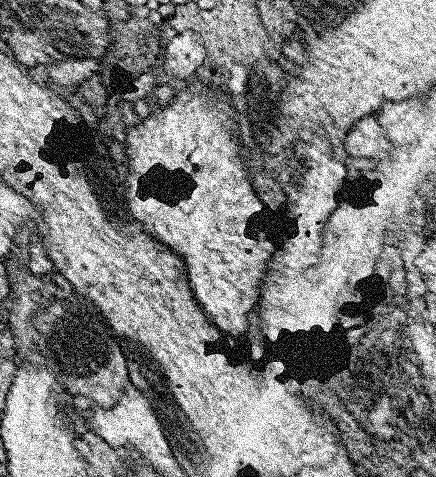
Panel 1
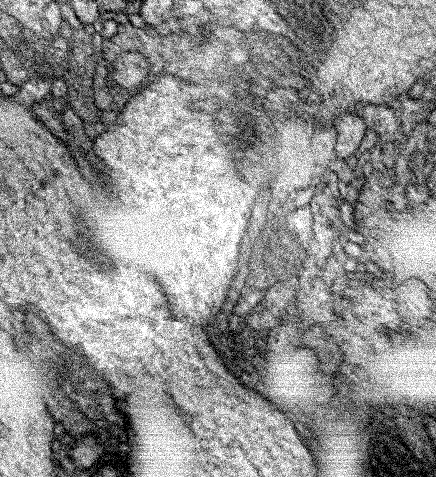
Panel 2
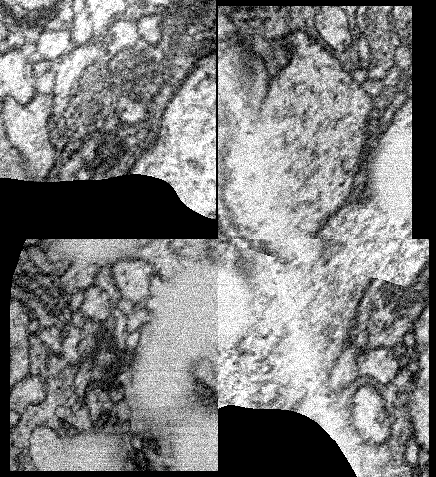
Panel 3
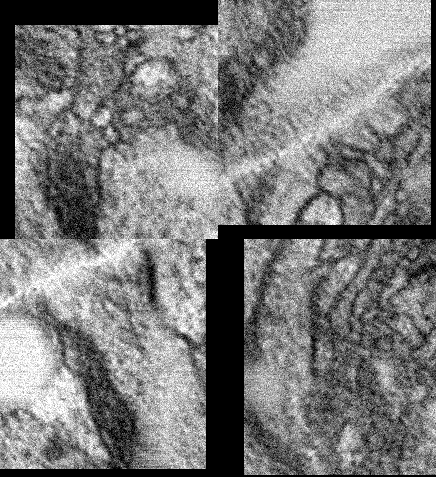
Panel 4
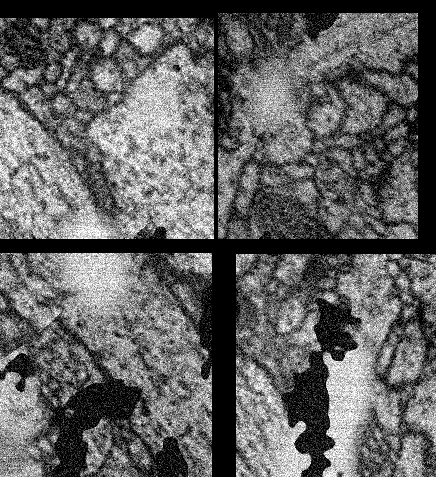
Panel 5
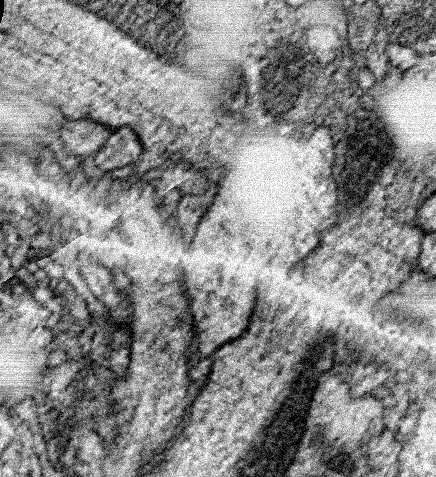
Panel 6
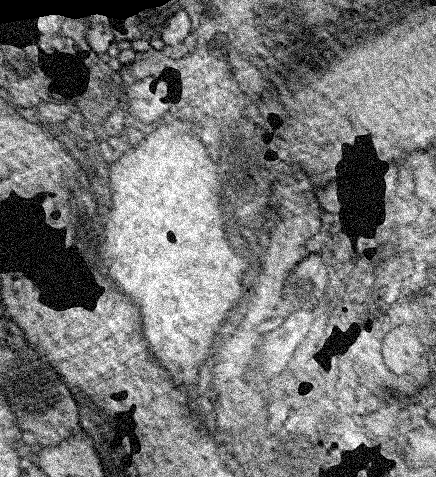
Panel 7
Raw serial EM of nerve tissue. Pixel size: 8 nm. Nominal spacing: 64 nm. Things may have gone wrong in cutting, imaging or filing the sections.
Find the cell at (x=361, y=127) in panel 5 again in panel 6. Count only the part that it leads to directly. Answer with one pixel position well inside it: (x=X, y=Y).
(x=80, y=138)

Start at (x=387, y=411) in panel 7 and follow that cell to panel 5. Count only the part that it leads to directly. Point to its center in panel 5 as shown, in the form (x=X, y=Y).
(x=409, y=357)

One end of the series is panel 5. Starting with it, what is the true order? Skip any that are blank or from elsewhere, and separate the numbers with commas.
5, 2, 3, 7, 1, 4, 6

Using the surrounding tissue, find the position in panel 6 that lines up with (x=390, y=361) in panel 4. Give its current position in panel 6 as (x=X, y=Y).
(x=51, y=377)

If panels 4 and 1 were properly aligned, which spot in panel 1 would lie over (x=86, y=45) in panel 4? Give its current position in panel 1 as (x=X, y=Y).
(x=116, y=15)

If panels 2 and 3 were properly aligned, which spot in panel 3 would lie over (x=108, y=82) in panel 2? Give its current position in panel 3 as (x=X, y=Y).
(x=353, y=41)

